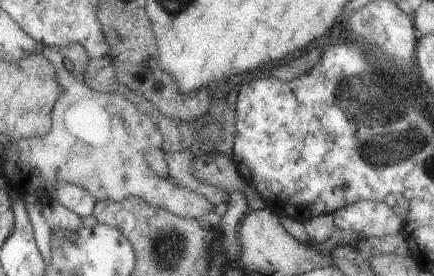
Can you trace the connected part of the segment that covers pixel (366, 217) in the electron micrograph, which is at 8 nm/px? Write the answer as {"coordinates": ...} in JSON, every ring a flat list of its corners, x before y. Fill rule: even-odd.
{"coordinates":[[357,199,354,204,340,207,331,215,335,228,365,237,395,235,403,226,391,207,368,199]]}

